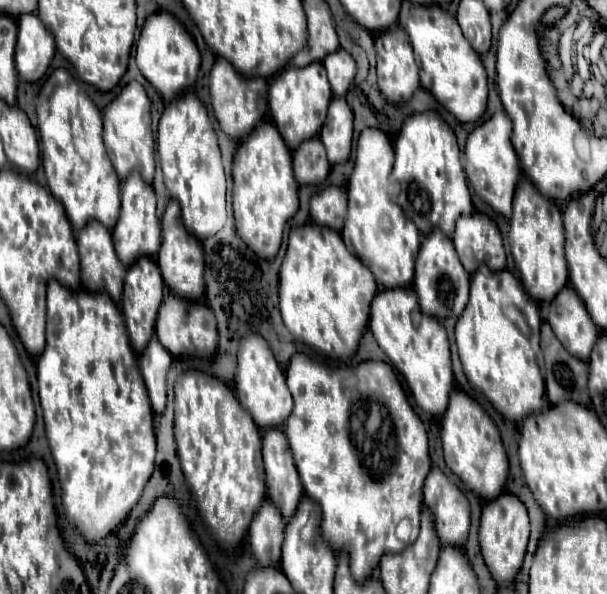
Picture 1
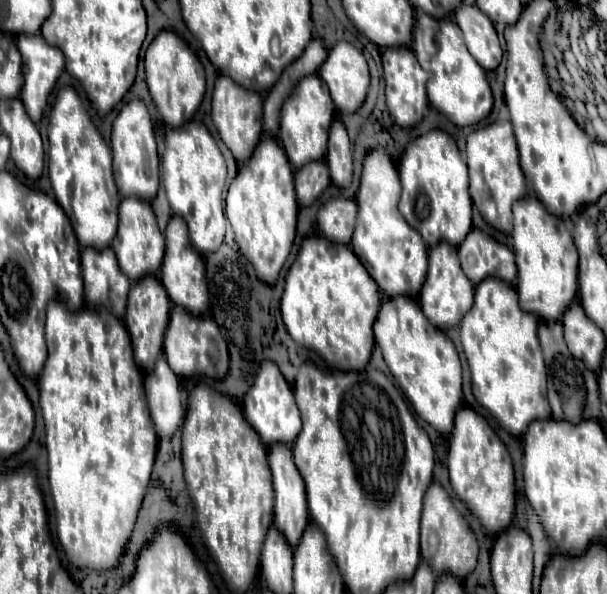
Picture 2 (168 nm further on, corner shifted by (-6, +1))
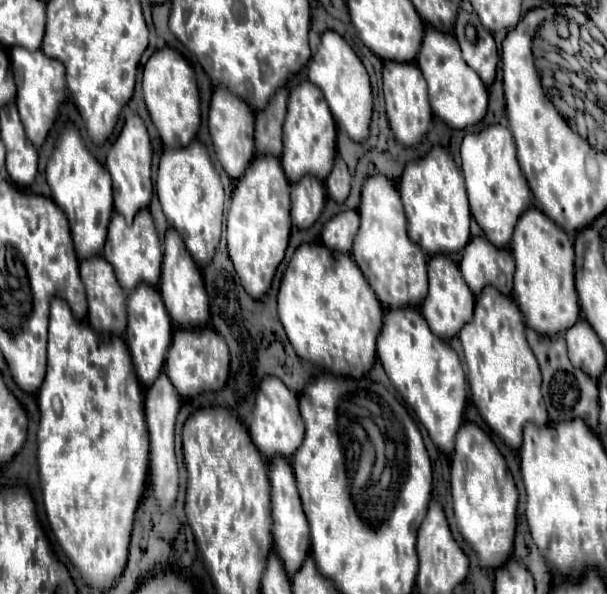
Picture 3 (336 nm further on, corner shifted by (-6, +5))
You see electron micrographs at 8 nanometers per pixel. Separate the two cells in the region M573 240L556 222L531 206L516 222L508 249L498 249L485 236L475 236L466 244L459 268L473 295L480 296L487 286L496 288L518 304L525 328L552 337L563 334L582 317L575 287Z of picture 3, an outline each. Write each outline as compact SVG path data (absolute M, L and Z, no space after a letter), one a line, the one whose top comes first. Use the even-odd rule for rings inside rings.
M531 206L520 215L510 240L514 273L511 297L518 304L525 328L547 336L563 334L581 317L576 291L574 237L566 234L556 222Z
M475 236L463 251L459 268L473 295L480 296L484 288L492 286L511 296L515 265L510 250L498 249L485 236Z

